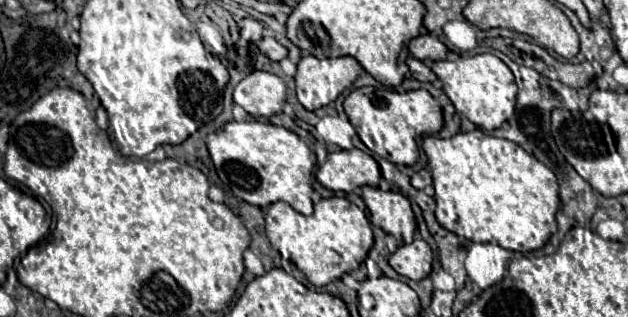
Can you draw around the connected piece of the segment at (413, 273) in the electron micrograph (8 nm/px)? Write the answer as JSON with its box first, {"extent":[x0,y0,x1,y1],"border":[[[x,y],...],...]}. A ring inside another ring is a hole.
{"extent":[390,239,432,279],"border":[[[416,239],[410,245],[402,245],[390,257],[390,265],[398,275],[408,279],[424,279],[432,271],[432,249],[426,241]]]}

